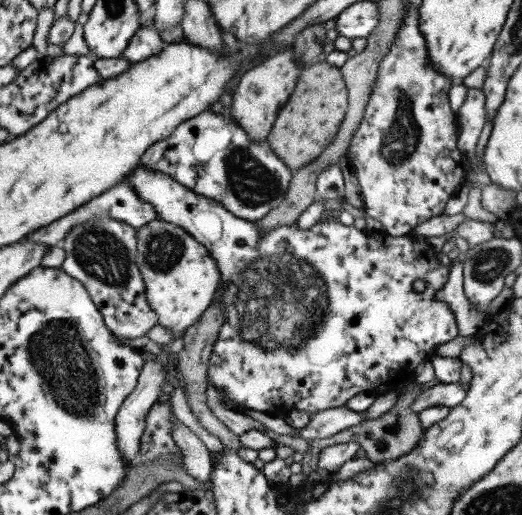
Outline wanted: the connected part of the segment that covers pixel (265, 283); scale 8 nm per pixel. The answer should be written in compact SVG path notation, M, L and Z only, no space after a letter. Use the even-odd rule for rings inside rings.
M141 163L135 166L135 169L124 181L128 181L130 186L137 192L141 201L153 204L158 219L174 223L181 226L187 233L190 233L202 246L210 251L210 256L216 261L218 267L218 290L222 291L222 316L224 316L225 330L218 341L214 342L210 356L207 362L207 380L221 396L221 391L225 392L226 398L232 402L231 408L227 405L222 397L221 402L226 409L240 413L240 410L252 410L266 413L268 416L283 418L291 410L303 411L308 414L311 419L314 414L332 408L340 408L345 402L355 394L367 394L380 396L394 393L404 389L410 382L415 380L415 368L422 359L430 360L435 355L435 348L457 336L457 325L454 314L450 311L448 304L438 303L435 301L435 295L440 288L444 287L449 274L449 266L444 266L438 262L435 253L436 250L429 243L416 236L399 236L394 237L385 232L377 232L372 230L358 230L353 225L342 225L337 220L325 218L321 222L304 231L298 229L295 223L290 226L277 226L268 232L259 230L255 221L247 221L234 216L228 212L222 205L204 198L199 194L194 194L185 186L178 184L173 178L167 174L156 172L144 168ZM414 280L421 280L425 284L423 292L416 294L412 292L411 285Z

